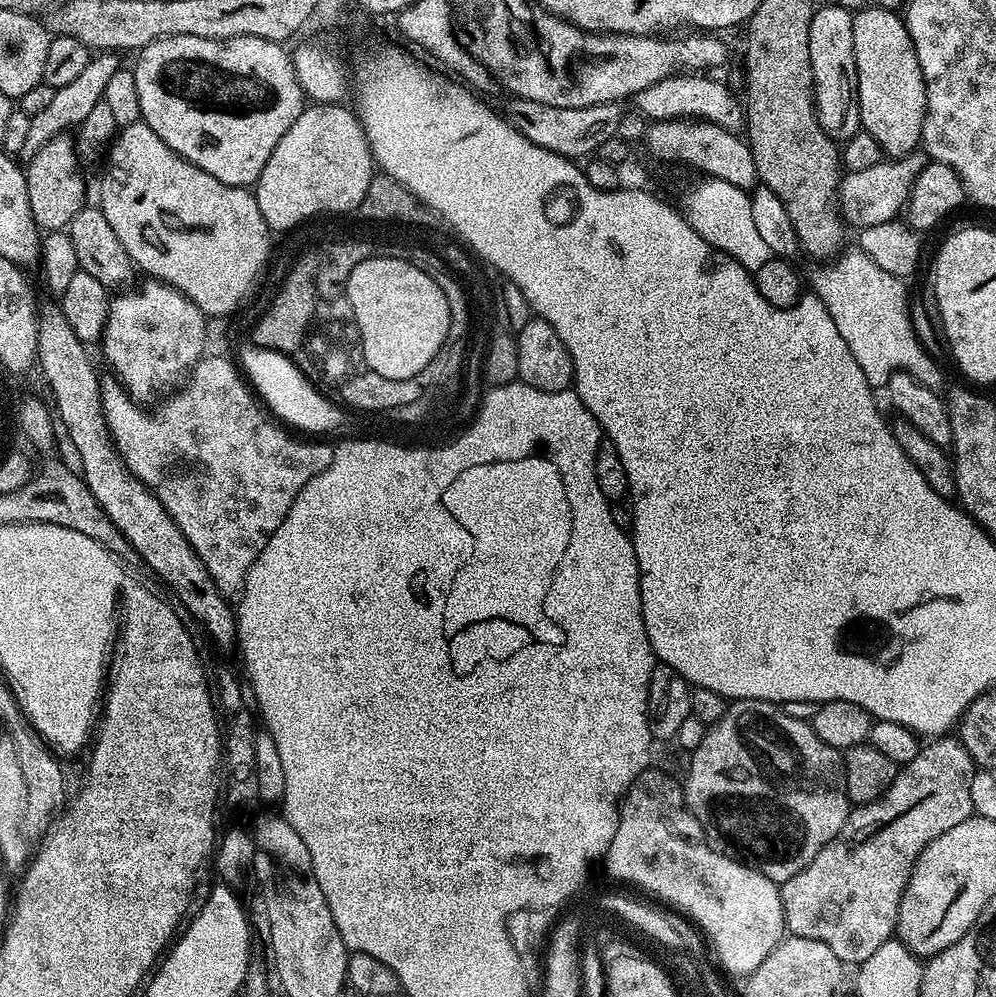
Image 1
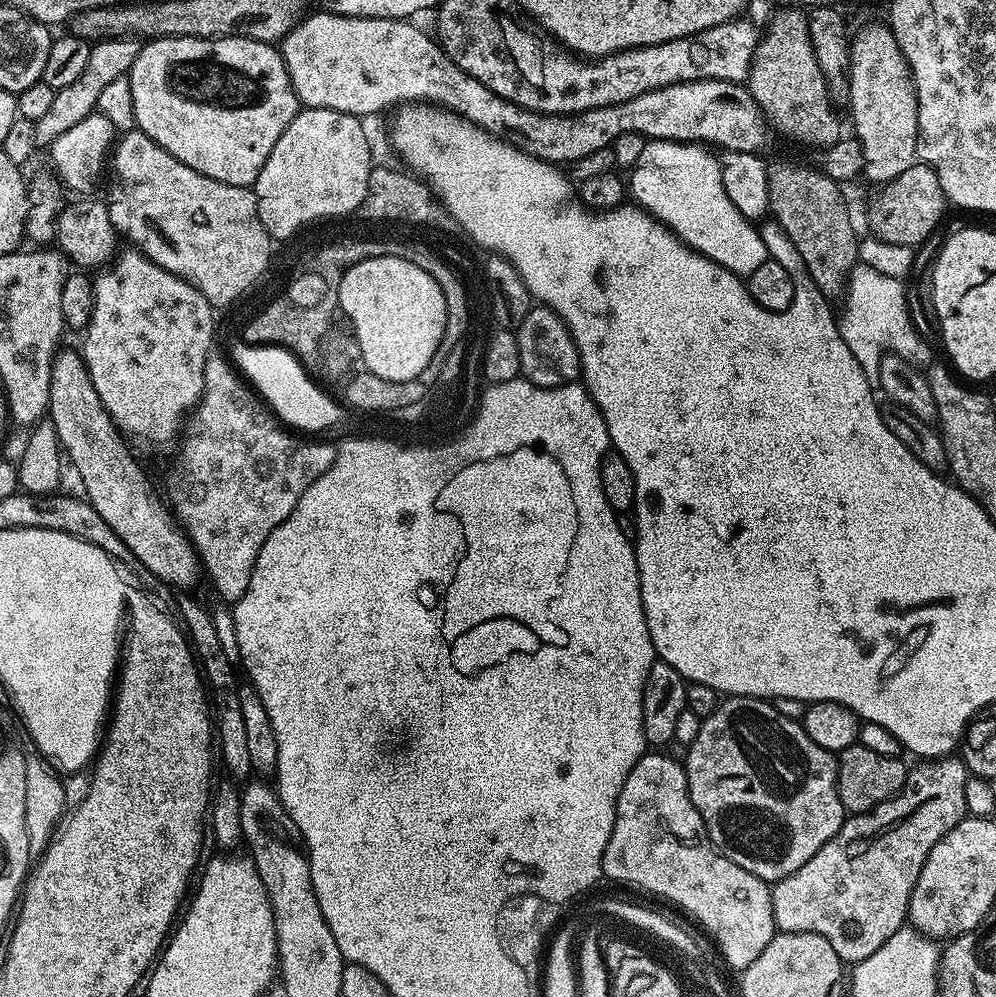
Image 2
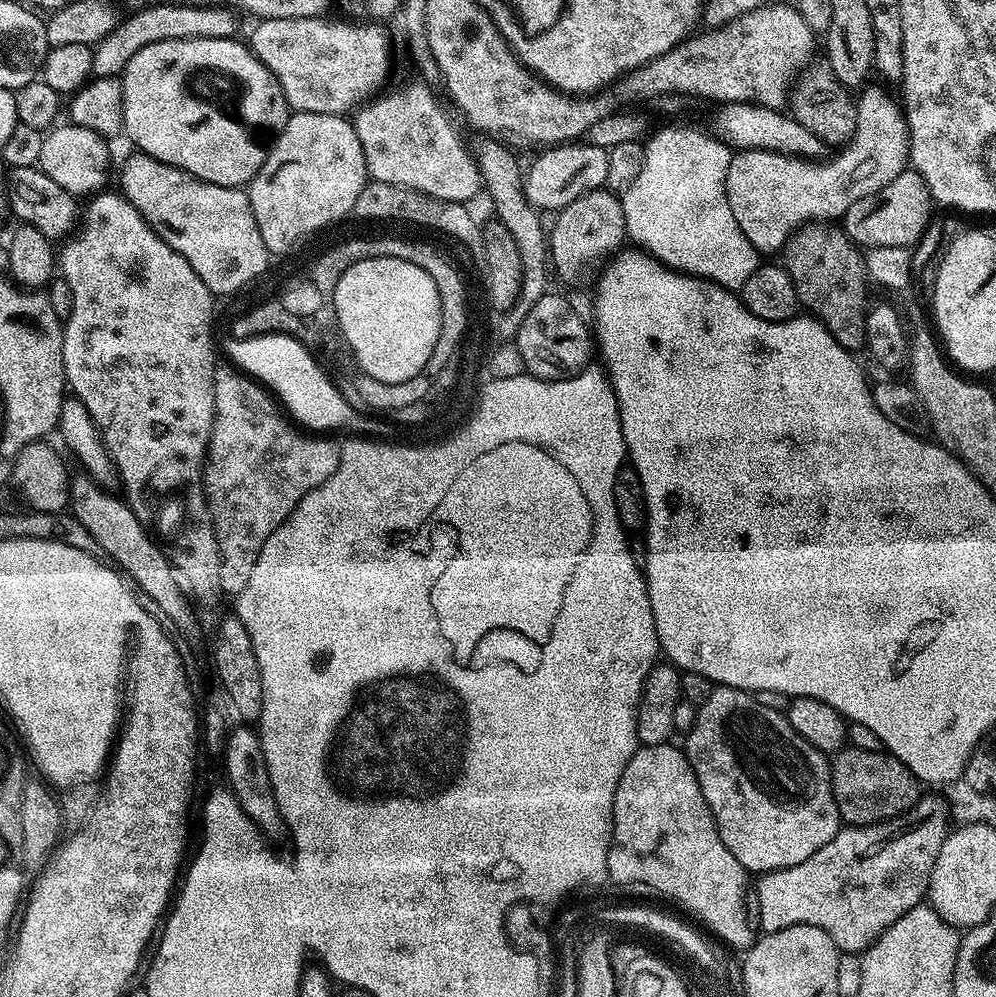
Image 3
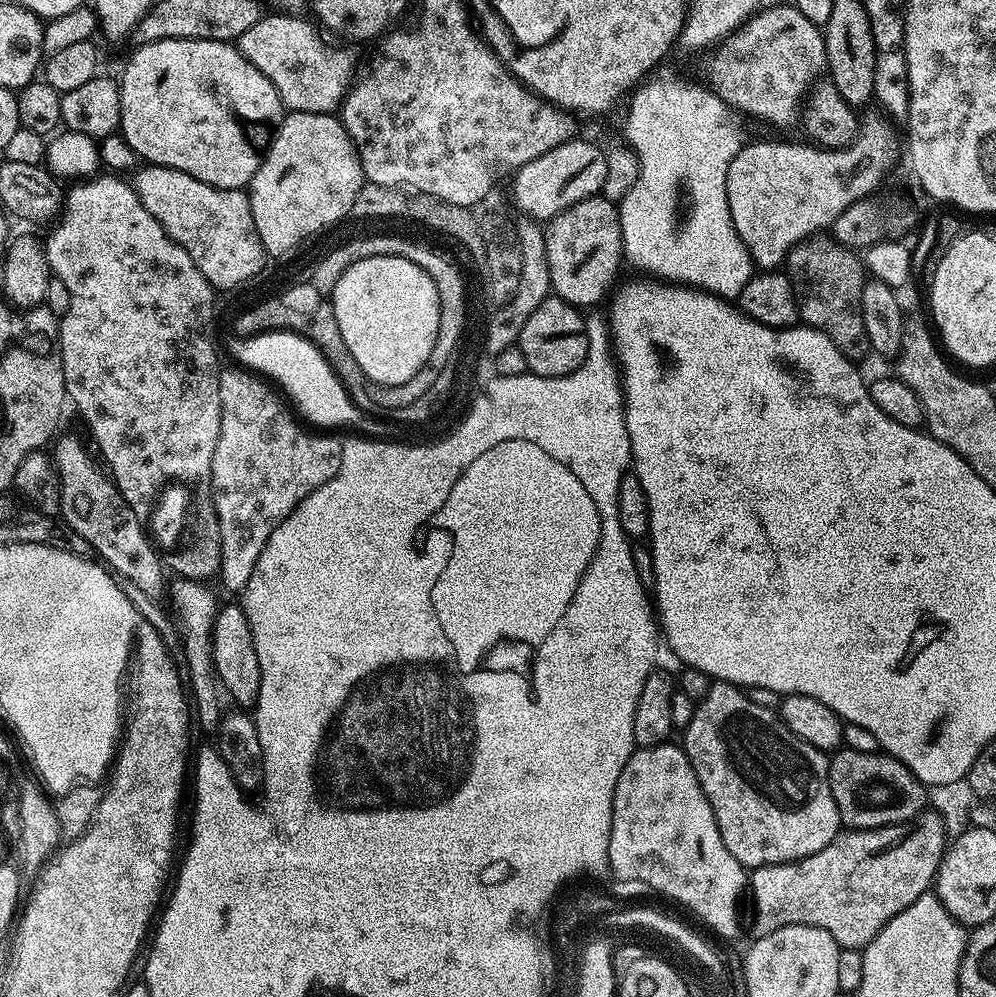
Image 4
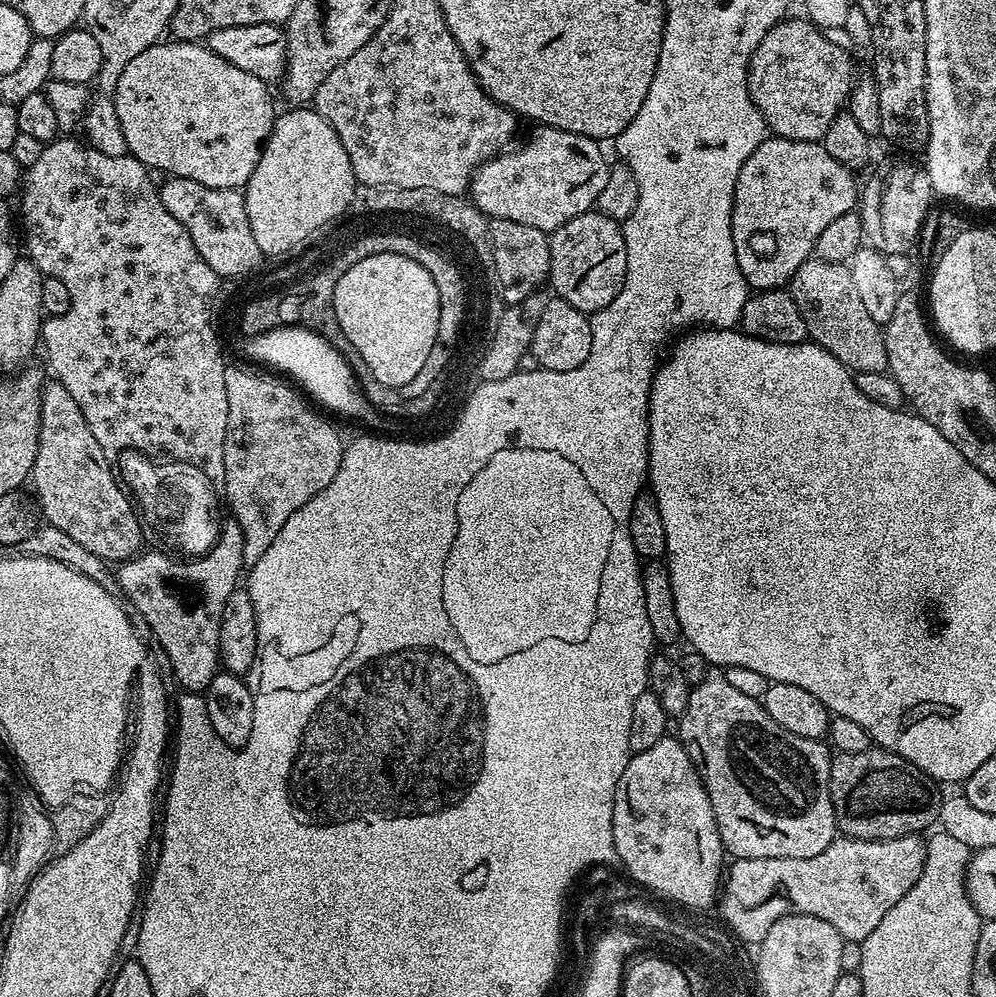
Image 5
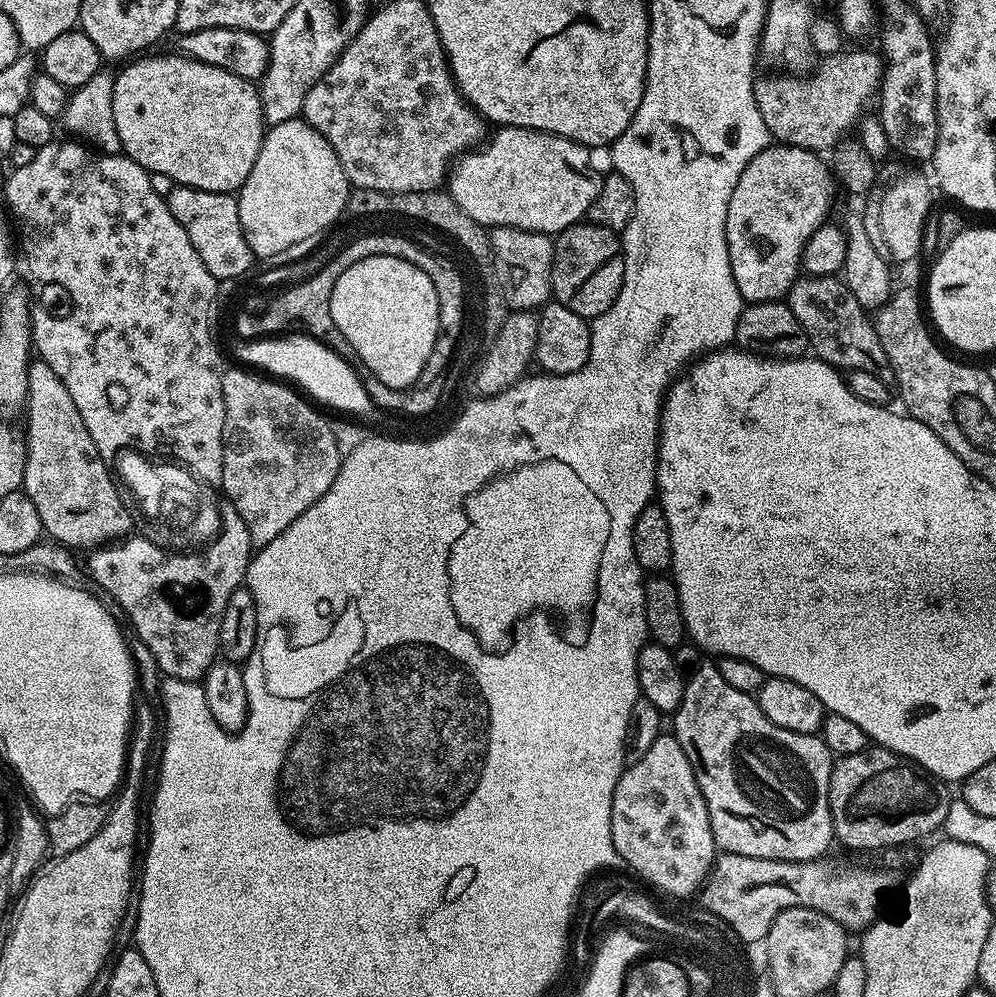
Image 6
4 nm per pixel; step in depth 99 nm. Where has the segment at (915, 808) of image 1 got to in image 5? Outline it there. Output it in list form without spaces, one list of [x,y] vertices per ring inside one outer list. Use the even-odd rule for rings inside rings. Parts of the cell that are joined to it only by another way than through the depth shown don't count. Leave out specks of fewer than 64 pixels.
[[[917,834],[889,840],[855,840],[852,836],[841,835],[832,840],[822,854],[814,854],[814,858],[733,859],[722,884],[724,920],[729,925],[724,924],[741,945],[756,946],[762,938],[766,938],[766,930],[770,930],[773,922],[789,915],[791,909],[797,916],[813,916],[822,918],[822,922],[830,922],[845,942],[862,942],[874,934],[878,922],[890,914],[893,906],[906,898],[914,882],[918,882],[927,857],[925,837]]]

